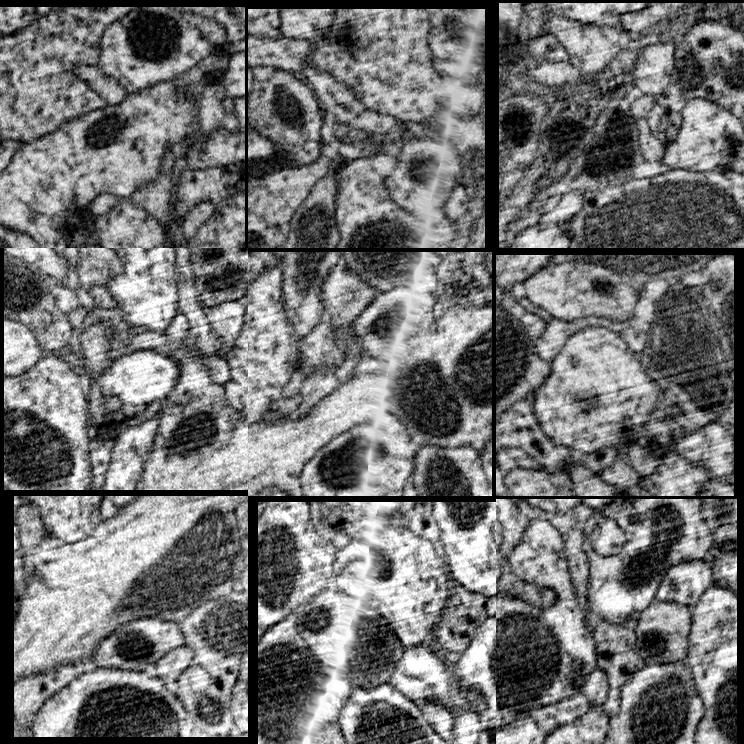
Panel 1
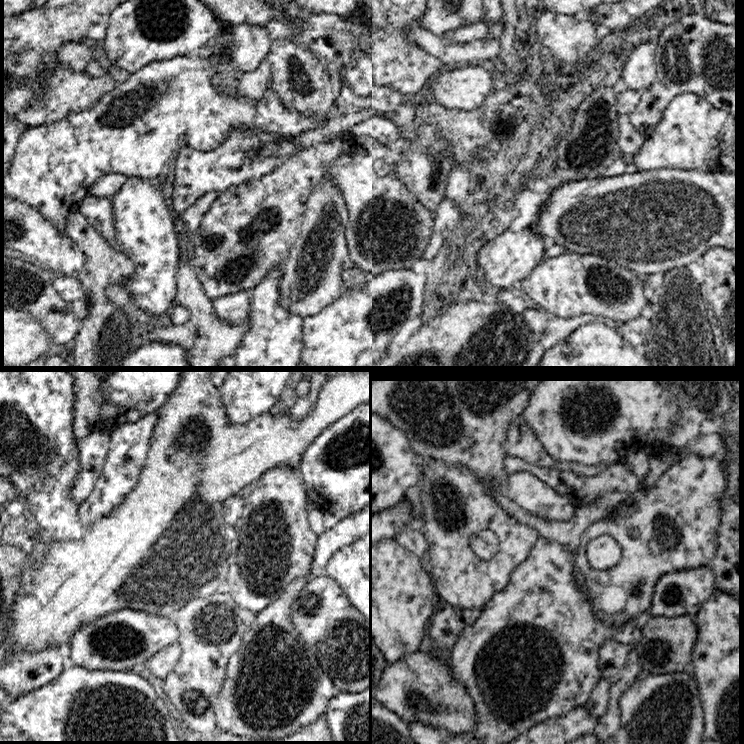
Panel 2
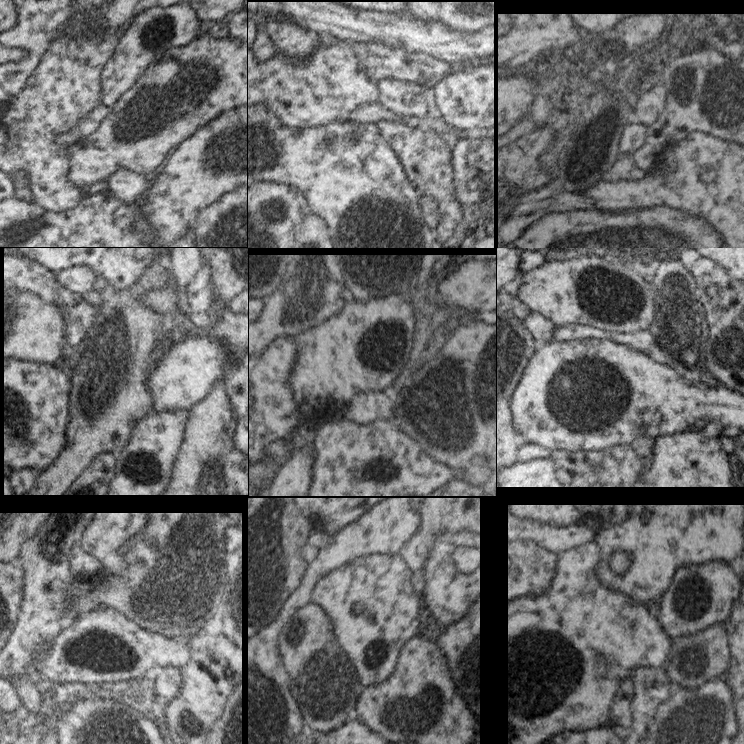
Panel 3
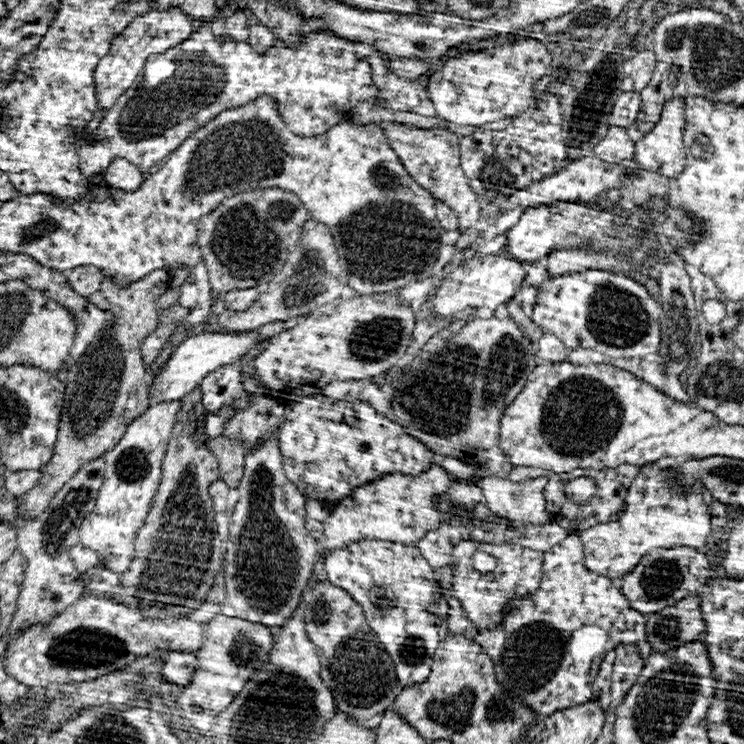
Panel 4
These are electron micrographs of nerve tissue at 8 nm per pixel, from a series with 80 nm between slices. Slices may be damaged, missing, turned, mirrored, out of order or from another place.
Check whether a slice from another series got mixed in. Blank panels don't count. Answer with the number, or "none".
none

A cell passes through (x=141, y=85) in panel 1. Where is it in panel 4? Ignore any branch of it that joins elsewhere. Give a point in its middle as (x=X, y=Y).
(x=155, y=32)

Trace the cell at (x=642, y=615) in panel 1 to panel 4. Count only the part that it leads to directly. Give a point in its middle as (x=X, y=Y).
(x=677, y=626)

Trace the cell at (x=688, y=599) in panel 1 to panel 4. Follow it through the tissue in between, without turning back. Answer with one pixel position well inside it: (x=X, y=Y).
(x=665, y=576)

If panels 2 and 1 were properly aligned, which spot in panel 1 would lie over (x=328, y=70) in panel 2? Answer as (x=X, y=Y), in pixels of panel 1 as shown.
(x=312, y=91)

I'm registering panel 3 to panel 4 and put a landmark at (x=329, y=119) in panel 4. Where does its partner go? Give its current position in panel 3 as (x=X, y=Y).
(x=331, y=117)

